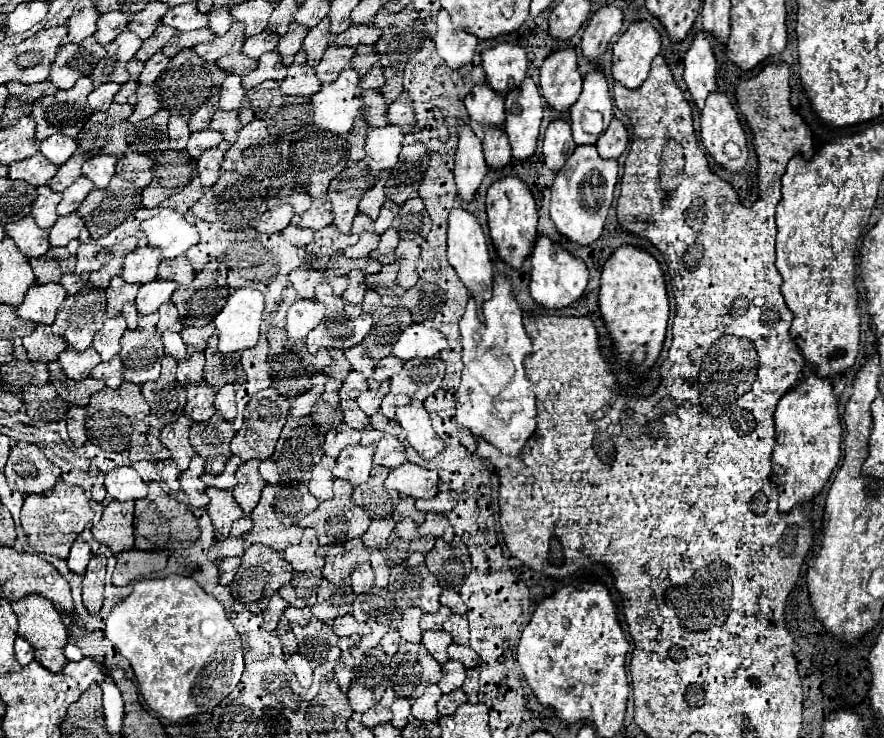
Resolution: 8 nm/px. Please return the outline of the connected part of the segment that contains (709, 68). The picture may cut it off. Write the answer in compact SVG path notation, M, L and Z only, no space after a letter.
M698 31L684 57L684 81L698 109L704 107L708 93L716 91L716 57L704 31Z

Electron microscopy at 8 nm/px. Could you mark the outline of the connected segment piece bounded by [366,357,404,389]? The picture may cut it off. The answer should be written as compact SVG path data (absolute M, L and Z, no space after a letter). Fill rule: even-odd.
M384 357L384 359L378 359L376 361L376 367L374 367L374 373L368 377L368 389L378 389L378 385L386 379L390 379L392 375L396 375L400 369L402 369L402 361L396 359L396 357Z

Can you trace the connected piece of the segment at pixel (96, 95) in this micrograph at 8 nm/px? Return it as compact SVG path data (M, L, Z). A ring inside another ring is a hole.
M102 83L100 87L96 87L90 95L88 95L88 105L94 111L106 111L110 107L110 103L114 101L116 91L120 89L118 83Z

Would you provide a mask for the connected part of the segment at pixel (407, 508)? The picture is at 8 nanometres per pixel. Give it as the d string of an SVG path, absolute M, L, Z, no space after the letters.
M402 497L402 499L400 499L400 503L396 505L394 513L392 513L392 519L394 519L396 523L400 523L404 517L414 519L414 523L416 523L416 525L424 523L424 513L422 513L422 511L418 511L418 509L414 507L414 499L412 499L412 497Z

